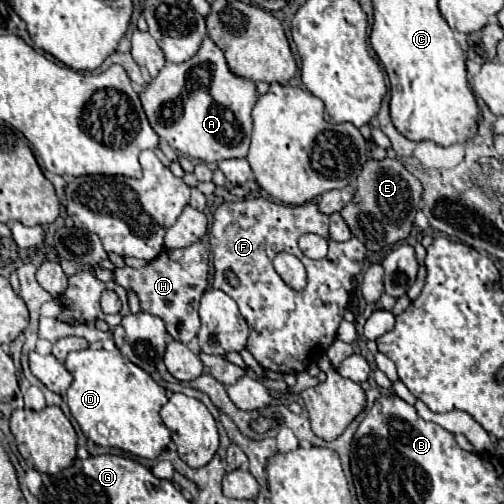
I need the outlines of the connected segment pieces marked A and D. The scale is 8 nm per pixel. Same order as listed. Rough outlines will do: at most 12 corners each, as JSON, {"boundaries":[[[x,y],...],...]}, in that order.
{"boundaries":[[[210,37],[138,97],[150,127],[208,165],[246,157],[256,83]],[[72,351],[68,407],[88,439],[156,459],[168,401],[122,353]]]}

